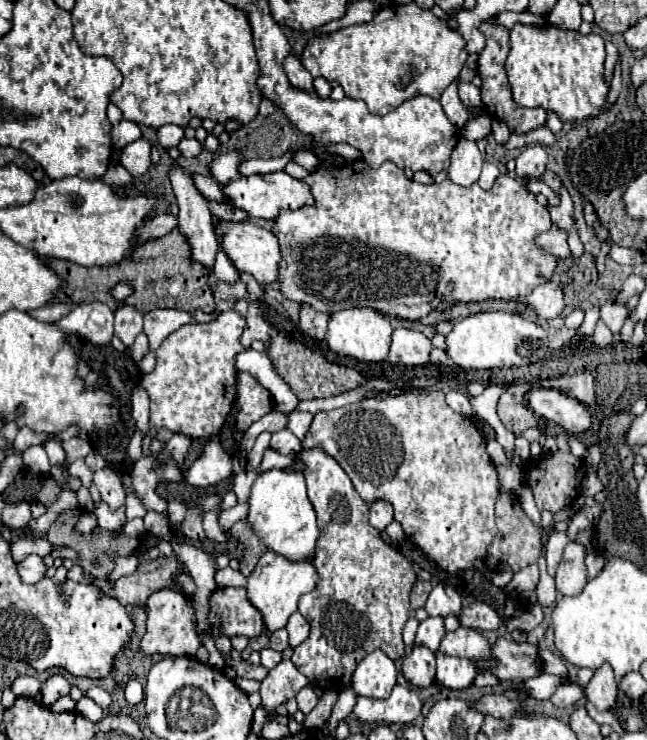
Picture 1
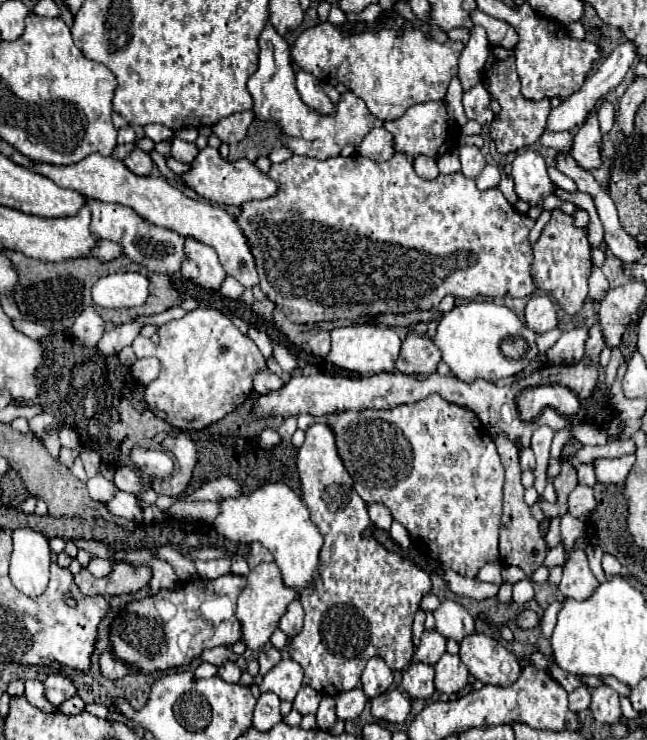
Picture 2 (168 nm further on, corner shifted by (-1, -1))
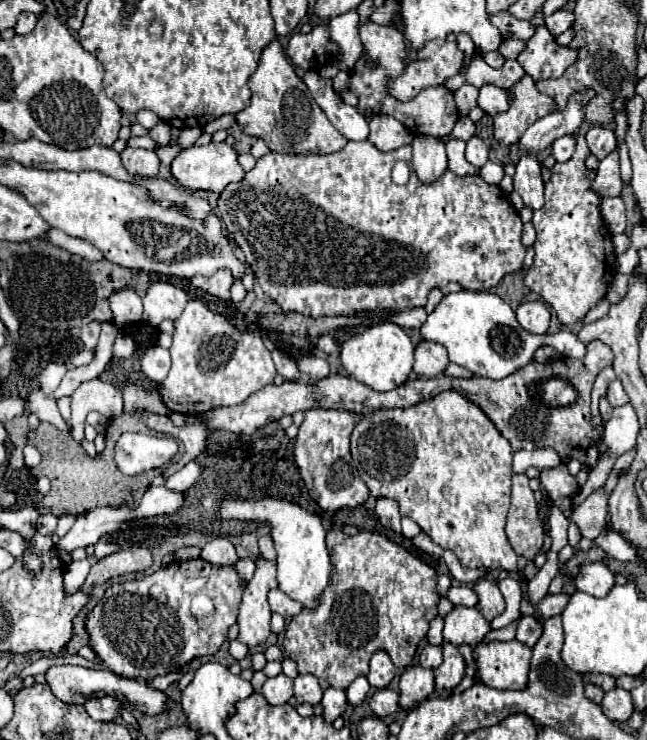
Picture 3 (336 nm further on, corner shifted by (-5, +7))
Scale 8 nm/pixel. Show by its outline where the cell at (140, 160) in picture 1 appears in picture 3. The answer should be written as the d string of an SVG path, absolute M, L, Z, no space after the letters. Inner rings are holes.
M127 147L121 153L121 161L123 161L123 167L127 169L127 173L133 177L151 179L151 177L157 177L157 173L159 173L159 159L153 151L147 151L147 149Z

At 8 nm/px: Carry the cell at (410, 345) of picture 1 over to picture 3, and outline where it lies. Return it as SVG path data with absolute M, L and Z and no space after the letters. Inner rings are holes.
M421 341L415 349L415 365L413 373L419 377L439 377L449 365L447 349L439 343Z

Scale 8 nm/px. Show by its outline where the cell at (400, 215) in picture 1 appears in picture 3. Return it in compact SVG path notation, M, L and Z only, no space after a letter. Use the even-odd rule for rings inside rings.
M349 141L341 151L331 153L331 155L281 155L281 153L267 153L265 157L257 159L257 163L255 163L255 167L253 167L251 171L245 173L245 181L229 183L229 185L221 191L221 195L219 195L219 199L217 199L217 215L223 219L225 229L231 233L231 237L235 239L235 243L237 243L237 245L241 247L241 251L245 253L247 263L251 265L251 269L253 269L253 273L255 273L259 285L261 285L263 291L267 293L267 297L273 299L277 305L281 305L281 309L283 309L285 313L297 311L297 313L303 313L303 315L309 315L309 317L337 317L337 315L353 315L353 313L361 313L361 311L369 311L369 313L375 313L375 311L405 311L407 307L421 307L421 305L427 303L427 295L429 295L431 289L435 289L435 287L443 289L443 287L445 287L447 283L451 283L451 281L461 283L461 287L463 287L463 289L469 289L469 291L487 291L487 289L495 287L495 285L503 279L503 275L507 275L507 273L511 273L511 271L521 271L521 267L523 267L523 257L525 257L525 251L527 251L525 245L521 243L523 223L521 223L521 219L519 219L519 213L513 209L513 205L509 203L509 197L507 197L497 185L485 183L479 175L459 177L459 175L455 175L455 173L451 173L451 171L445 171L445 175L443 175L441 179L437 179L435 183L425 185L425 183L421 183L421 181L417 179L417 175L413 173L413 167L411 167L411 145L403 145L403 147L395 149L395 151L383 153L383 151L379 151L371 141ZM395 161L405 161L405 163L409 165L409 169L411 169L411 177L409 177L409 181L407 181L405 185L395 185L395 183L391 181L391 169L393 169L393 163L395 163Z

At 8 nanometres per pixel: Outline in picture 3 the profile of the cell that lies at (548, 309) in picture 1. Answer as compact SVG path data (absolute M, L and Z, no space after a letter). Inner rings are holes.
M543 301L521 303L517 307L517 321L525 331L529 331L533 335L541 335L549 329L551 313L549 313L549 307Z

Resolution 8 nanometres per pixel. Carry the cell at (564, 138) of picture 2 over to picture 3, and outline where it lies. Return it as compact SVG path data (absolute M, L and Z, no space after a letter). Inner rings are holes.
M577 135L577 151L569 161L557 162L551 169L551 179L545 183L545 205L533 211L531 219L537 241L533 245L533 265L525 273L525 285L541 295L561 325L573 325L583 319L607 295L617 269L611 233L599 211L601 197L591 191L595 171L585 167L589 155L585 137Z

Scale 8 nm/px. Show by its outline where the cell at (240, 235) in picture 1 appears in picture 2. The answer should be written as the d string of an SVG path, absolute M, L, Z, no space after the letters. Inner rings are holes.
M93 153L93 155L85 157L83 161L69 165L69 167L35 163L33 169L37 173L49 177L51 181L55 181L61 187L77 189L79 193L83 193L91 199L103 201L103 203L119 203L119 205L131 207L133 211L137 211L143 219L147 219L153 225L173 229L183 237L191 235L197 241L211 245L217 251L219 261L223 263L223 269L227 271L227 275L235 277L243 287L253 287L259 283L253 251L249 247L245 233L241 233L237 219L233 215L229 215L225 209L211 205L209 201L187 197L177 187L169 185L165 177L137 177L123 165L123 161L113 159L113 157L103 157L99 153Z

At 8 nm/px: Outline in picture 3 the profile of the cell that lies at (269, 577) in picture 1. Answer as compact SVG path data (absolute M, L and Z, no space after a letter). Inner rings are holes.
M259 559L251 583L243 591L243 601L239 607L239 635L237 639L249 647L263 645L271 633L271 609L267 603L269 589L277 587L275 563Z

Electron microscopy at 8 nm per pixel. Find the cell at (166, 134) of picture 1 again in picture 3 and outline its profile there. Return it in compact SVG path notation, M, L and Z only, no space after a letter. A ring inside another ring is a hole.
M143 109L143 111L137 113L137 123L141 123L145 129L155 127L157 121L159 121L159 117L157 117L153 111L145 111L145 109Z

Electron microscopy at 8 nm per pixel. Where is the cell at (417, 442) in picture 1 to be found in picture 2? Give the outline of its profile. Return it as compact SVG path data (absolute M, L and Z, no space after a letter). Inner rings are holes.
M429 395L427 399L395 409L331 413L325 423L333 429L339 457L359 497L367 505L383 503L389 507L393 519L409 531L419 551L465 577L477 577L477 571L485 563L499 561L497 537L503 505L503 465L489 431L473 411L453 405L439 395Z

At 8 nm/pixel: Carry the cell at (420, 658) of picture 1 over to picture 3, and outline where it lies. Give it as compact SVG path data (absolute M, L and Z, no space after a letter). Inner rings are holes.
M413 665L405 669L405 673L399 679L399 707L409 711L421 701L425 701L435 691L435 677L433 669L423 669L419 665Z

